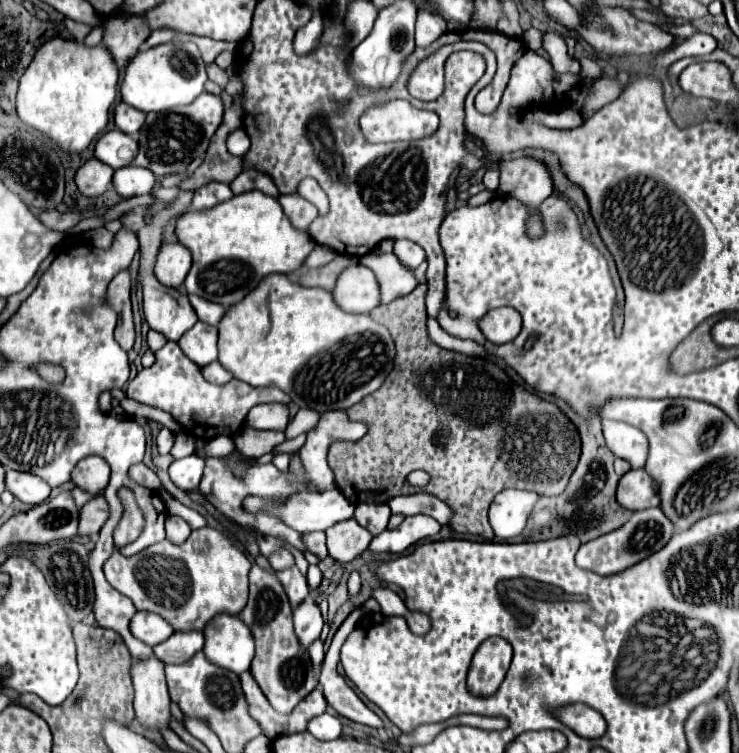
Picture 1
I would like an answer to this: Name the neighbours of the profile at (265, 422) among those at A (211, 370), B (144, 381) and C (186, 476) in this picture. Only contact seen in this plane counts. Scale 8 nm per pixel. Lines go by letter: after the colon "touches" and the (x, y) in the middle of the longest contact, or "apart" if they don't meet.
A: apart
B: touches (261, 404)
C: apart

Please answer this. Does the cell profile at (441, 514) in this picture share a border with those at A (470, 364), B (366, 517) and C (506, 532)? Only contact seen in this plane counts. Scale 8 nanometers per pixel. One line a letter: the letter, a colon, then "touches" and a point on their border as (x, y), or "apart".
A: touches (429, 494)
B: touches (389, 508)
C: apart

